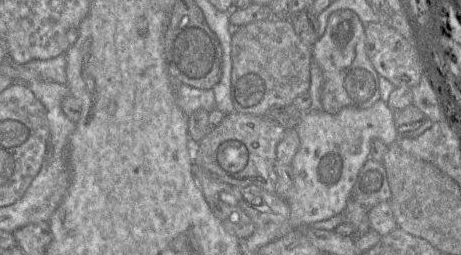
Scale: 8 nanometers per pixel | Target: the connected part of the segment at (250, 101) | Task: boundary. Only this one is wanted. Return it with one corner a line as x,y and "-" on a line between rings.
273,17
248,23
240,27
232,27
231,37
231,98
234,112
265,116
274,107
284,107
310,87
310,64
312,46
306,45
295,33
289,20
277,20

